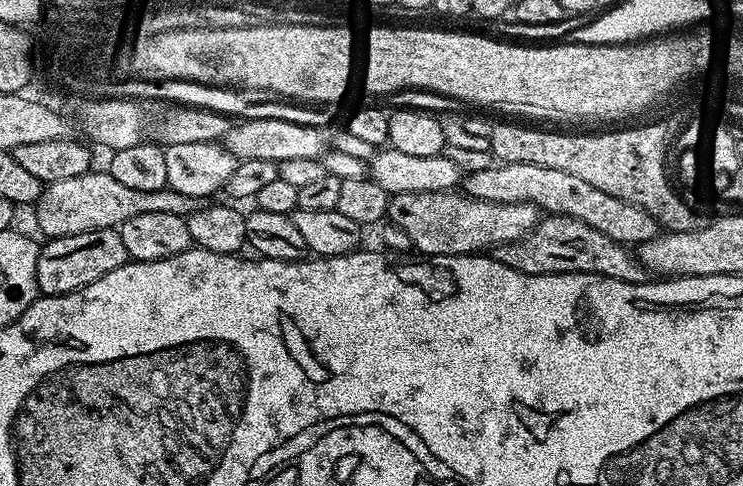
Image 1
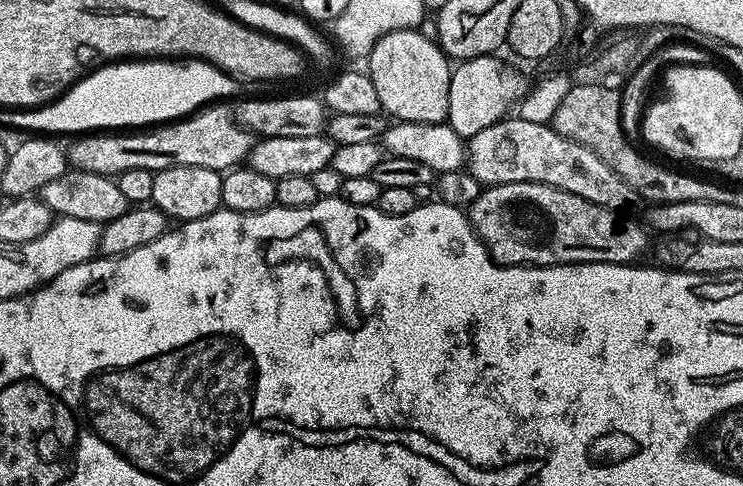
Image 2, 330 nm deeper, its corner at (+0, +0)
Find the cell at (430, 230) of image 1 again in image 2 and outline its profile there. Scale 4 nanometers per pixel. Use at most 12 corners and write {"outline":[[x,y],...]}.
{"outline":[[538,182],[467,209],[495,264],[630,264],[643,223]]}

